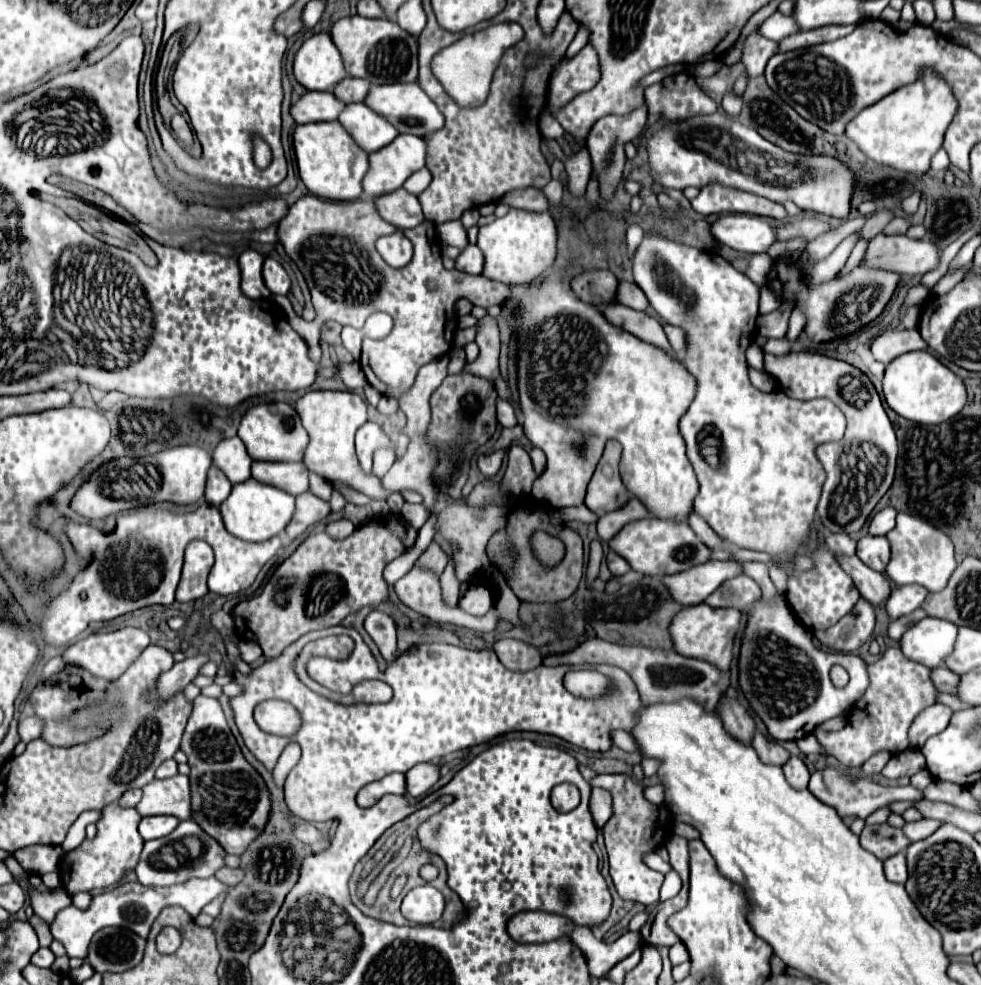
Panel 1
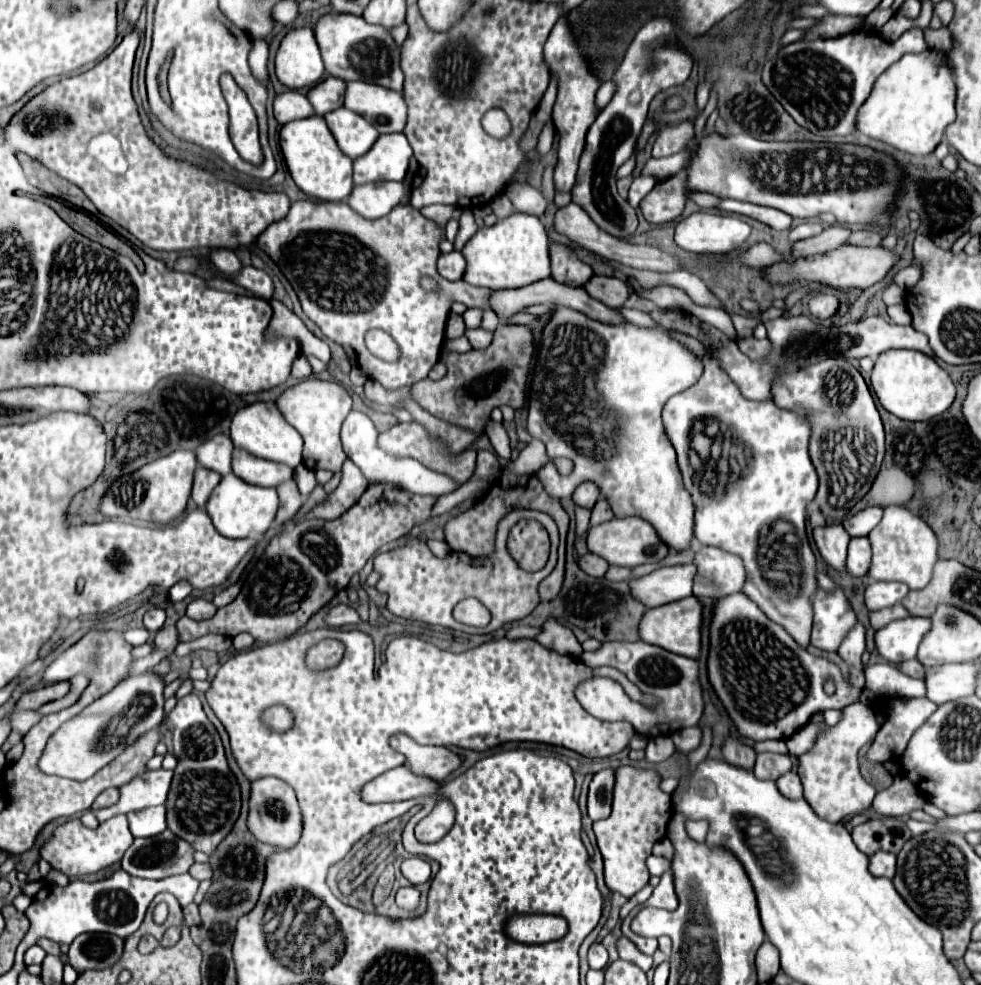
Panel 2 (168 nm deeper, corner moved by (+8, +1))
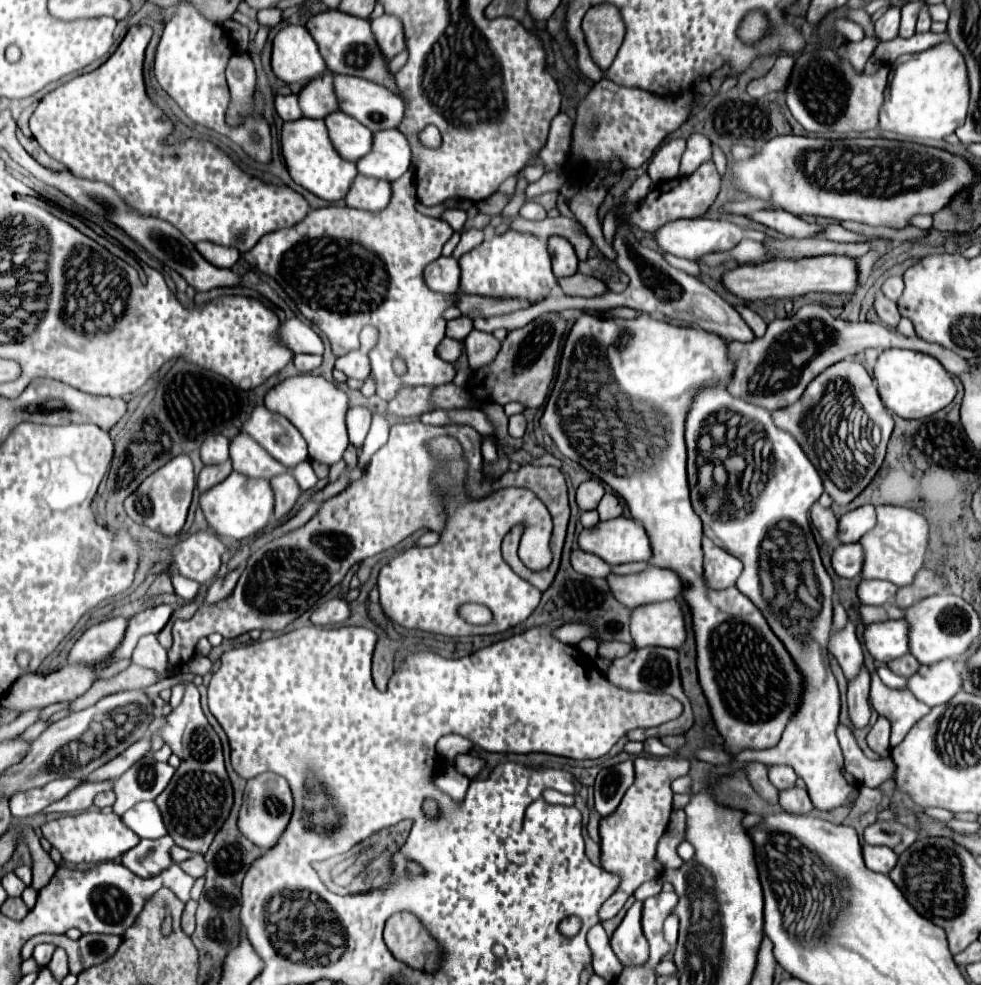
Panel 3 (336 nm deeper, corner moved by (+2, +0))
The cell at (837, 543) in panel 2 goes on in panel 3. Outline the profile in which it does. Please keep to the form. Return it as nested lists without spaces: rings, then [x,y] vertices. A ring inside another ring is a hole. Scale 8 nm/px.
[[[813,503],[813,507],[811,507],[811,521],[813,521],[813,525],[817,527],[817,531],[821,533],[821,537],[827,543],[835,543],[837,545],[837,539],[835,539],[837,517],[833,515],[833,511],[829,507],[821,507],[819,503]]]

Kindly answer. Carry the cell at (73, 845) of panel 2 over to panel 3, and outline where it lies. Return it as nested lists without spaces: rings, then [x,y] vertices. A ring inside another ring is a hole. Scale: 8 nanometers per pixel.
[[[83,811],[79,815],[65,815],[61,819],[49,821],[41,827],[43,837],[61,851],[61,857],[69,863],[101,863],[115,861],[125,851],[133,849],[139,843],[139,837],[127,829],[119,815],[101,813],[101,811]]]

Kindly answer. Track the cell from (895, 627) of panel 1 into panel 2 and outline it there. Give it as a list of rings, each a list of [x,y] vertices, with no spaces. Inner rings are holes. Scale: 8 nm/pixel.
[[[885,608],[885,610],[879,610],[879,612],[871,612],[869,618],[871,618],[871,626],[875,630],[881,630],[893,620],[893,612],[891,612],[891,608]]]

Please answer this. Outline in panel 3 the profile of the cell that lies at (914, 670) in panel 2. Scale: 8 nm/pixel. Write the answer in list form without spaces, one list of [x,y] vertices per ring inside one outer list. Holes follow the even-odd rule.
[[[905,653],[905,657],[893,659],[891,663],[887,663],[887,667],[889,667],[893,673],[901,675],[901,677],[909,677],[911,673],[915,673],[915,669],[919,669],[919,663],[915,661],[915,657],[913,657],[911,653]]]

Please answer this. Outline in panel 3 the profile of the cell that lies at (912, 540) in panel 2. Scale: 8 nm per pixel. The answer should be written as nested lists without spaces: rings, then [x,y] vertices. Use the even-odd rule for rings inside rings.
[[[879,505],[879,507],[875,507],[875,511],[877,511],[877,525],[859,539],[859,543],[863,547],[861,581],[879,579],[879,581],[891,581],[897,587],[903,587],[903,585],[911,583],[915,573],[923,567],[929,525],[923,515],[919,515],[911,509],[905,509],[905,507]]]

